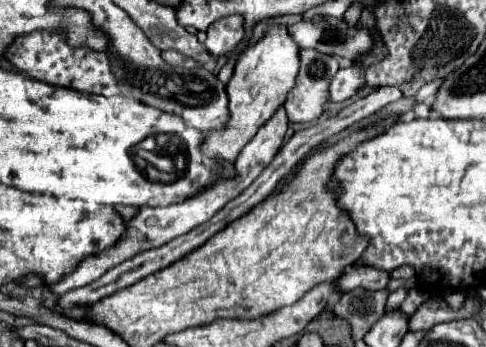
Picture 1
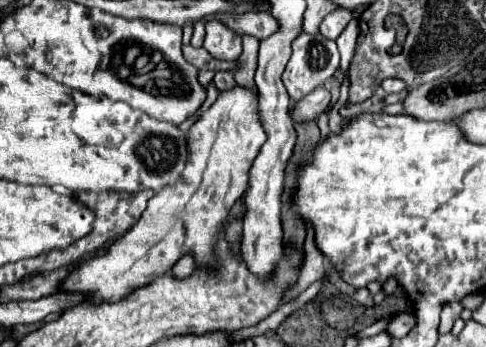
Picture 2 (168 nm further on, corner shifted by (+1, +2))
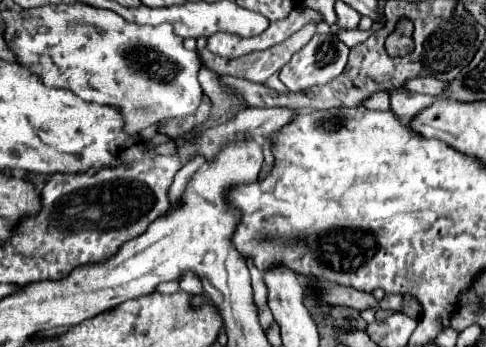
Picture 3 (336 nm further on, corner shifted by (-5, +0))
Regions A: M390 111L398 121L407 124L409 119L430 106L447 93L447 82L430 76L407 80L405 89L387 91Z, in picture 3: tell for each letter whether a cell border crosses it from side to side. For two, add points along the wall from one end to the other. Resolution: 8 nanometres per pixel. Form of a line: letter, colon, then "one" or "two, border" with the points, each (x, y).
A: two, border (404, 89), (421, 93), (437, 98)

